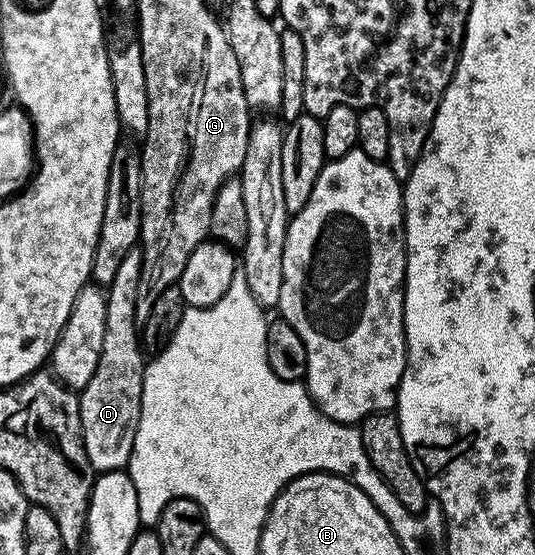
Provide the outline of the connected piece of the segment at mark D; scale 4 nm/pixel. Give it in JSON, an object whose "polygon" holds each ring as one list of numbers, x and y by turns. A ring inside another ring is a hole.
{"polygon":[[141,246,134,247,120,265,116,278,105,288,108,317,104,320,104,349,92,381,78,395,80,429,88,461,96,473,120,471,129,464,136,429,140,425,140,405,147,360,142,350,140,324,136,321,136,289,140,289]]}

